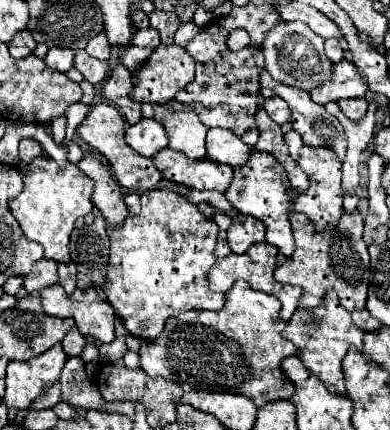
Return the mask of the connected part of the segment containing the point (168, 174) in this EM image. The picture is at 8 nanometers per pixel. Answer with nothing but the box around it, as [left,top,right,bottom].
[153,148,233,192]

